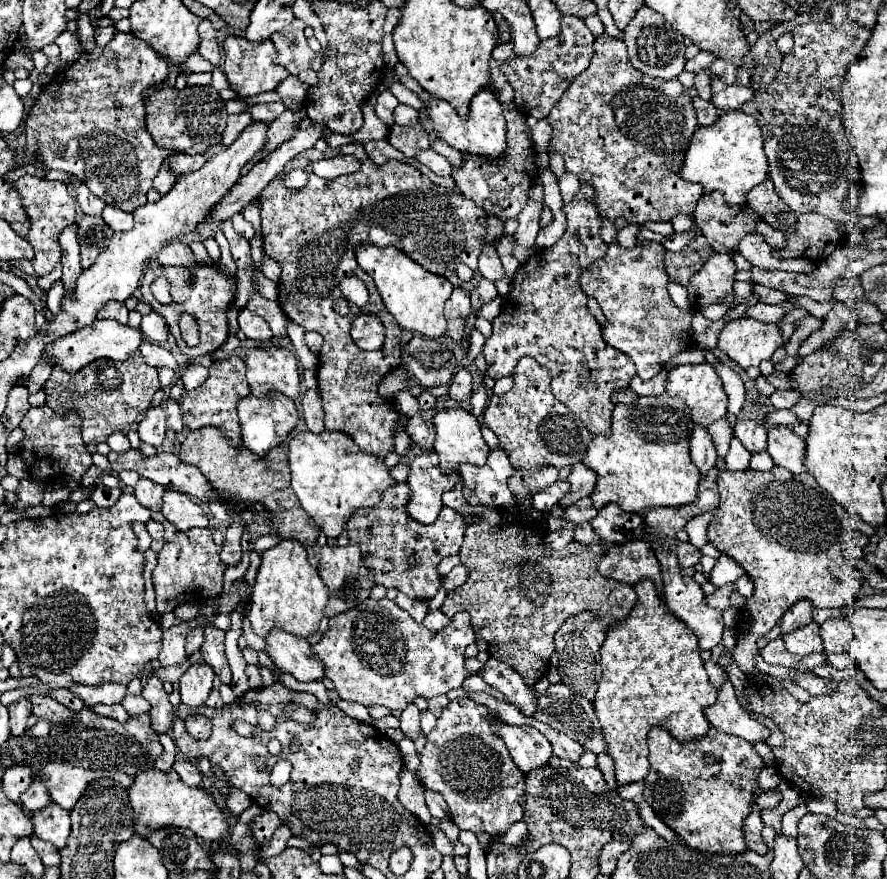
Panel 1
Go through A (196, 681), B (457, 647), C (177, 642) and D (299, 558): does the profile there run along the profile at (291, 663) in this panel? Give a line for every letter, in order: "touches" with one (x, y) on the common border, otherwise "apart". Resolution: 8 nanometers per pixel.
A: apart
B: touches (317, 660)
C: apart
D: touches (285, 631)

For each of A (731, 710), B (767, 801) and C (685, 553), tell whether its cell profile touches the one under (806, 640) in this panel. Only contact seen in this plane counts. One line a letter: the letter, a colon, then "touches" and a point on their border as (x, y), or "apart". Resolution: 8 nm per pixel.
A: apart
B: apart
C: apart

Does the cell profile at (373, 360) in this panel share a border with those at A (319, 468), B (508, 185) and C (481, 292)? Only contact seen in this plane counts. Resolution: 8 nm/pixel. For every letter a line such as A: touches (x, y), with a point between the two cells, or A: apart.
A: touches (354, 442)
B: touches (481, 207)
C: touches (476, 285)

